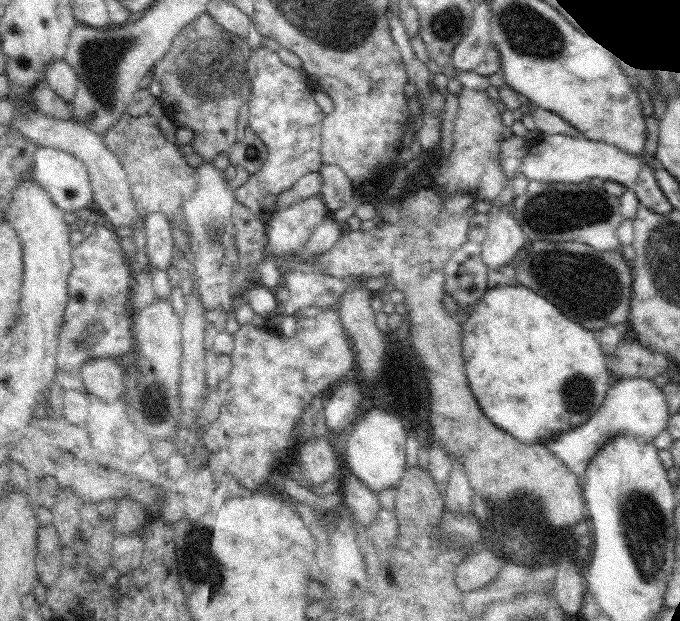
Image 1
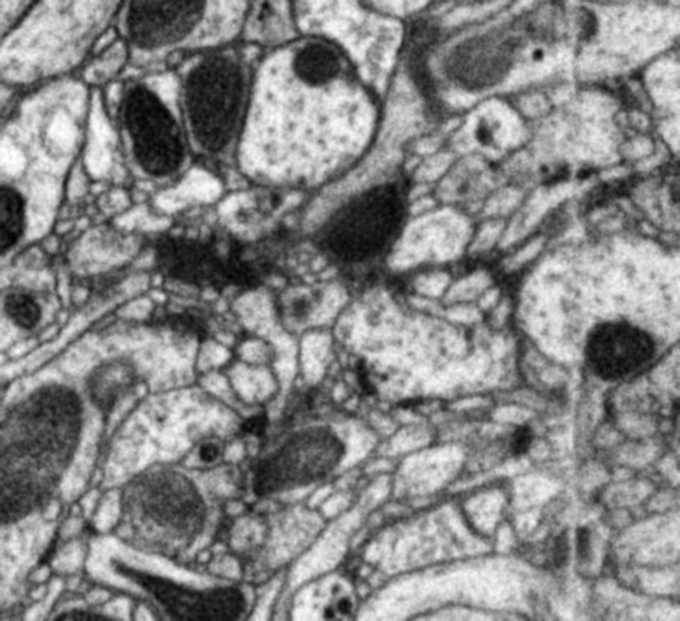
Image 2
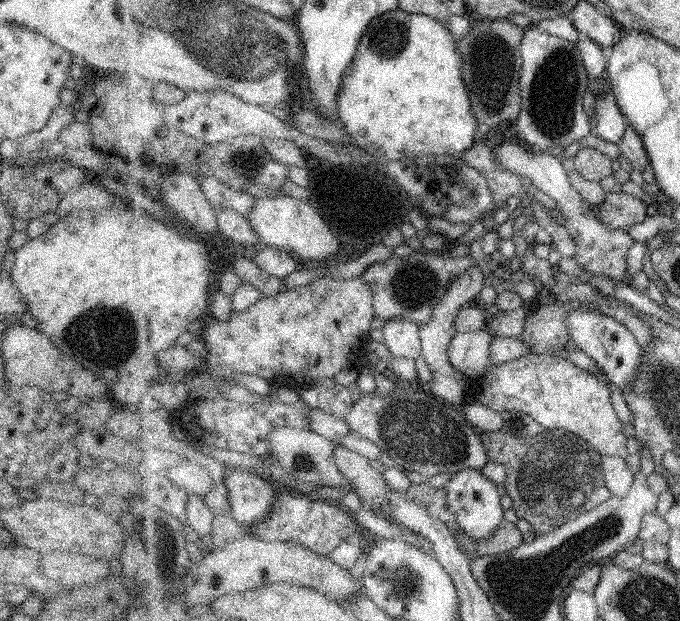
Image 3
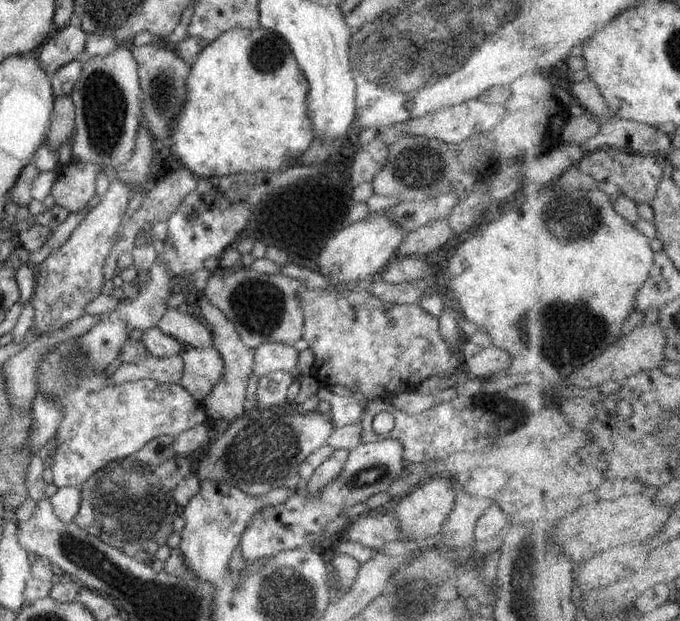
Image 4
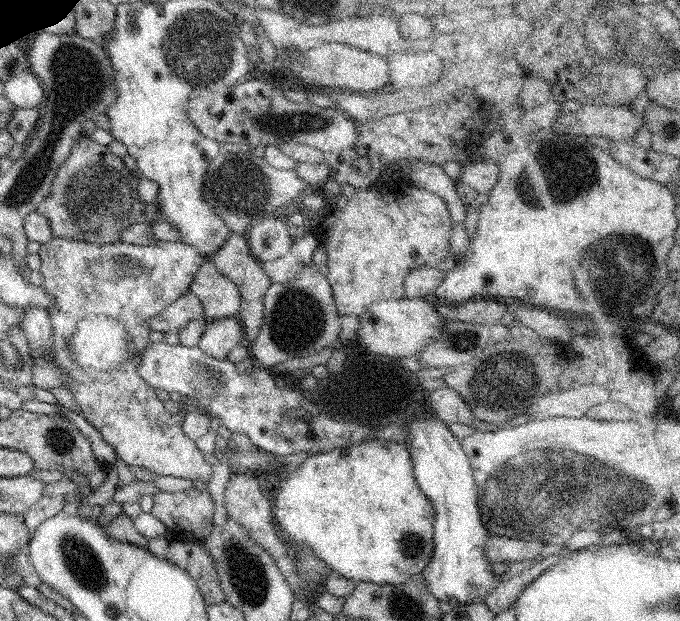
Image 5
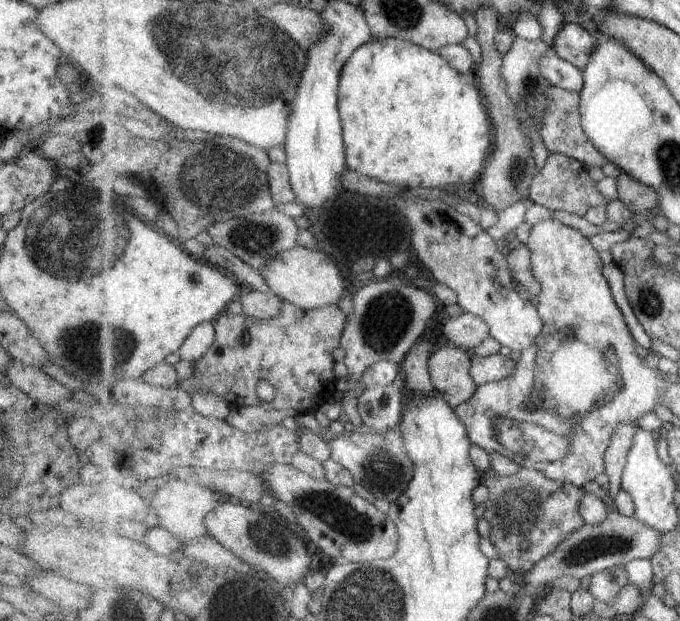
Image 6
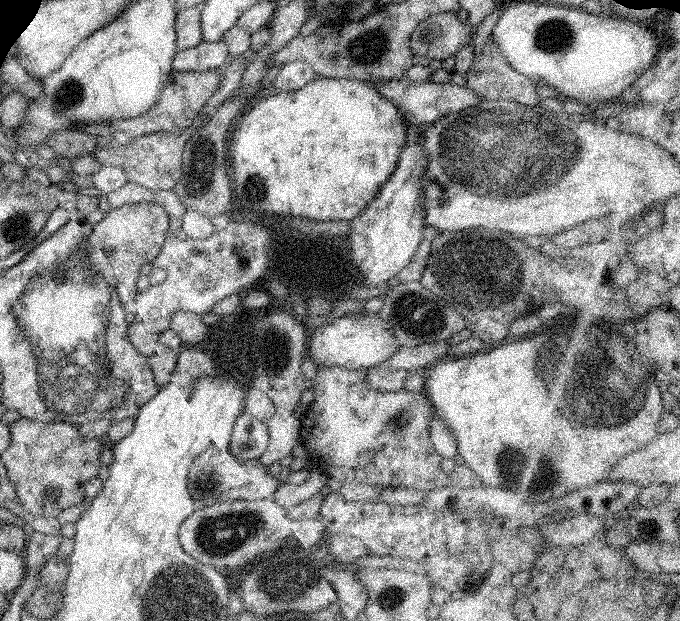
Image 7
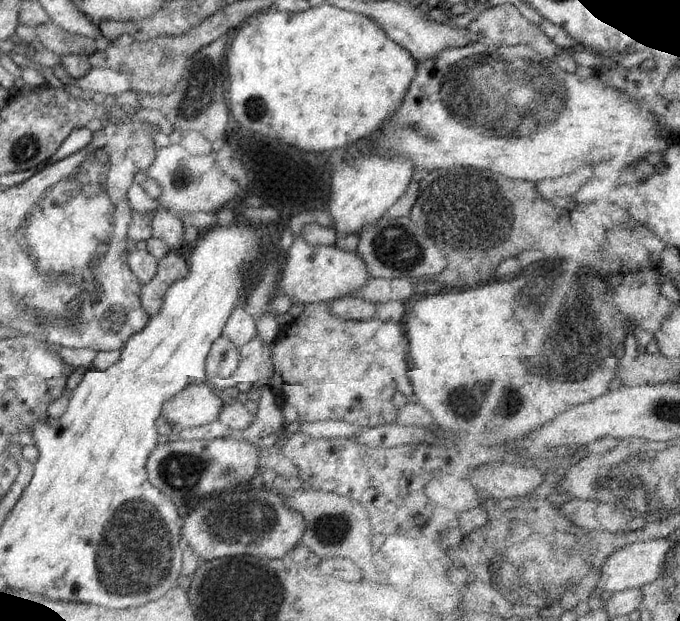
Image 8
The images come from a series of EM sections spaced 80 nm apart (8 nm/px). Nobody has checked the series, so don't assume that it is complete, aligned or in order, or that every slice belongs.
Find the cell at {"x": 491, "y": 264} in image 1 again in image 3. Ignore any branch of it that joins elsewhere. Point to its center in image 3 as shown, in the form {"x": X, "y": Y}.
{"x": 603, "y": 251}

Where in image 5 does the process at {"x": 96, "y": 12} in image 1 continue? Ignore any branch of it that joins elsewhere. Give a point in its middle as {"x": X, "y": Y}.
{"x": 22, "y": 91}

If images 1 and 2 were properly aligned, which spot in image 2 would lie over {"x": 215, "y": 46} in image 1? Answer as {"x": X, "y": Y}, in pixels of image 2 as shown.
{"x": 146, "y": 516}

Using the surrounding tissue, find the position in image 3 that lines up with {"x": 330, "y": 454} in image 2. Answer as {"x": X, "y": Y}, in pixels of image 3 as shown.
{"x": 388, "y": 428}

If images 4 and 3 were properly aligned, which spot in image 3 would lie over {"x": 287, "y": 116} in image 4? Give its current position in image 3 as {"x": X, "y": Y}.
{"x": 374, "y": 102}

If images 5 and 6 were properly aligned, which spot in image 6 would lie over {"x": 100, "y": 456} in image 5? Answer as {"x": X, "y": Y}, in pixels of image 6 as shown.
{"x": 618, "y": 273}

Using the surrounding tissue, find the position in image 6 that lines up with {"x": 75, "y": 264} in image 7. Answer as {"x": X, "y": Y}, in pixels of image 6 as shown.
{"x": 583, "y": 319}

